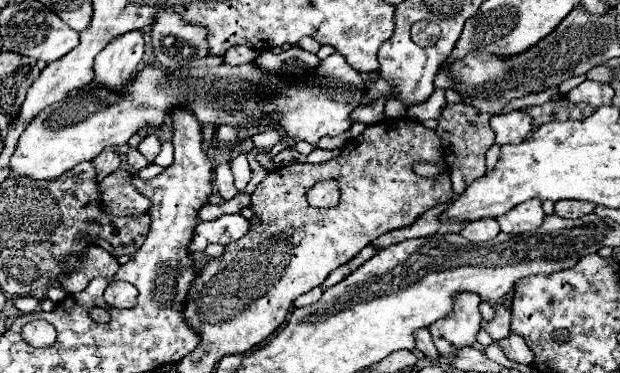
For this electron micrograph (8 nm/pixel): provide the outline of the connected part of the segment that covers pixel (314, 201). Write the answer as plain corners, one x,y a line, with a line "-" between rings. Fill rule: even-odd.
323,180
317,182
311,190
309,190
309,204
315,208
331,208
327,204
339,202
339,184
337,180

